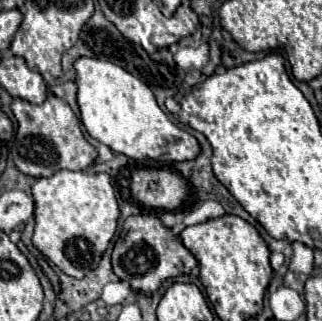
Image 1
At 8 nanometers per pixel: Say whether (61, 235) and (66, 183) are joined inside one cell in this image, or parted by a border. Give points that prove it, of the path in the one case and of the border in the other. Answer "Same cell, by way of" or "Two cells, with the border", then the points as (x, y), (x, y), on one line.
Same cell, by way of (64, 235)

